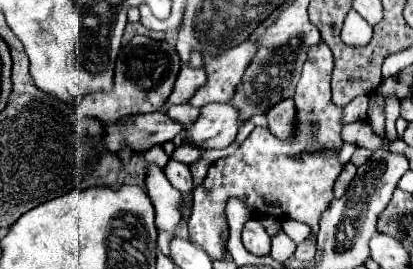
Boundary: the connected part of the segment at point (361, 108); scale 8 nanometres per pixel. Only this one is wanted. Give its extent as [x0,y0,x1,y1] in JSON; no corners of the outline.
[343,95,368,124]

